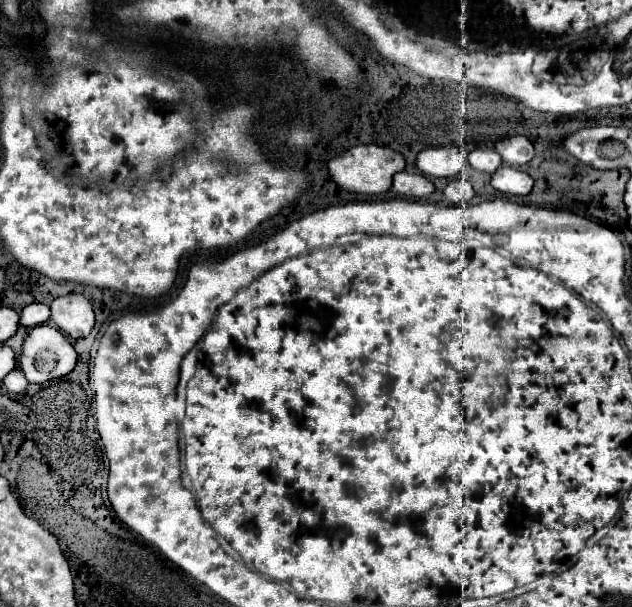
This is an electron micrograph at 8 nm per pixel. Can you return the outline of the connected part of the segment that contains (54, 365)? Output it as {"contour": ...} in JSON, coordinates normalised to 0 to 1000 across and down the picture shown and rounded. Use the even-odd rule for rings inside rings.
{"contour":[[[70,532],[41,555],[28,601],[44,631],[70,631],[108,618],[120,601],[120,578],[89,539]]]}

